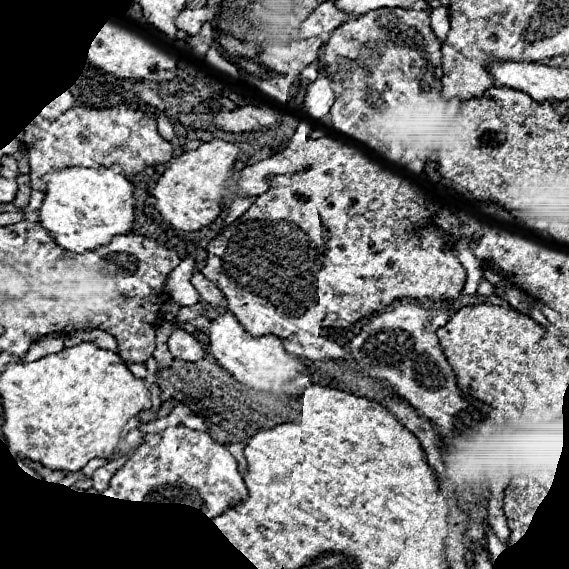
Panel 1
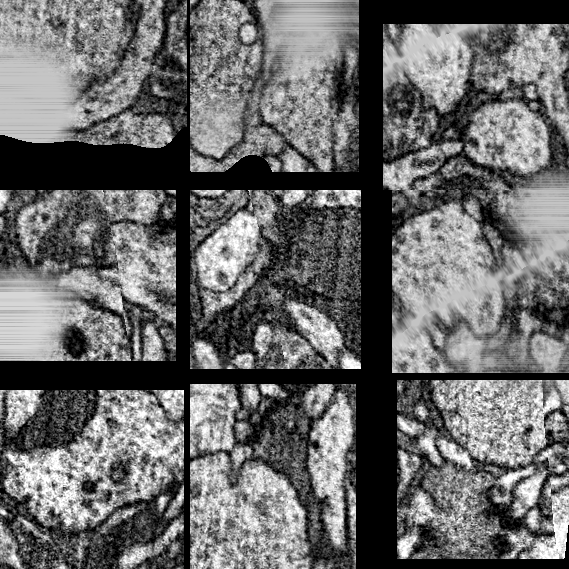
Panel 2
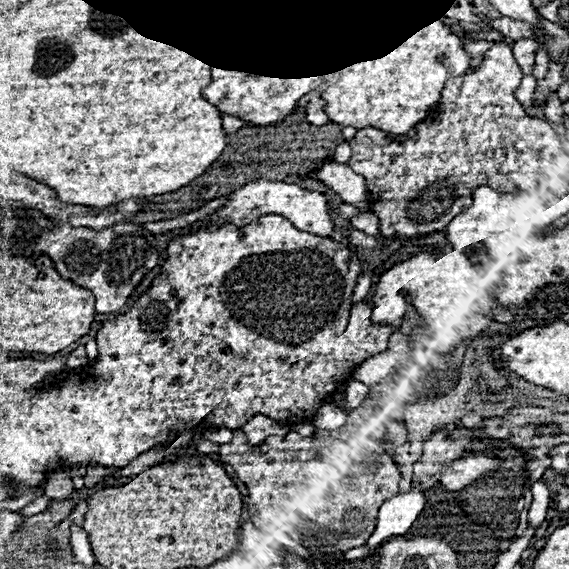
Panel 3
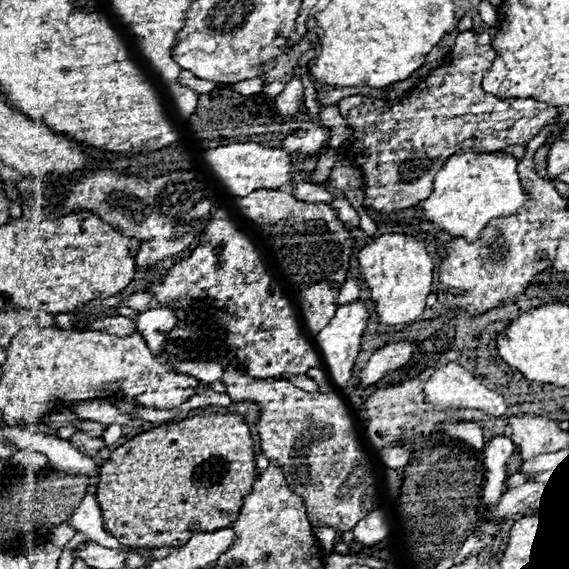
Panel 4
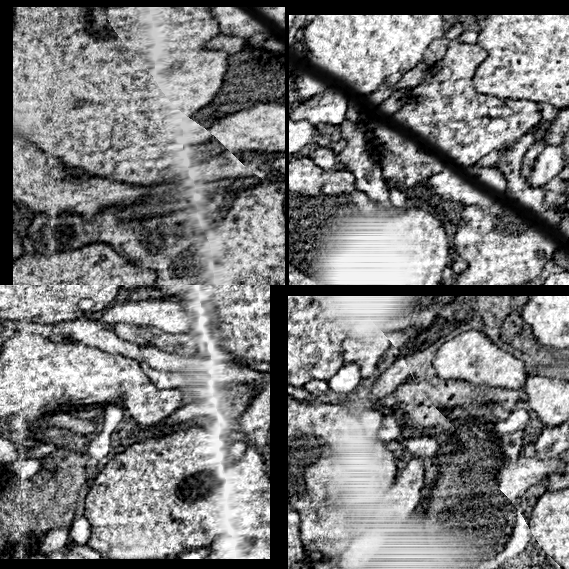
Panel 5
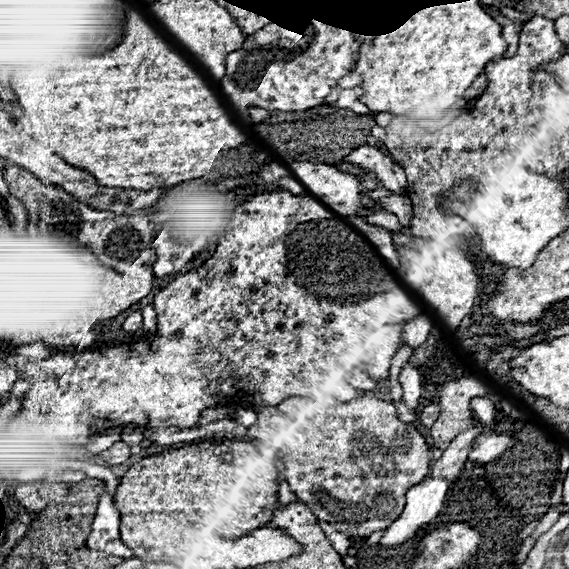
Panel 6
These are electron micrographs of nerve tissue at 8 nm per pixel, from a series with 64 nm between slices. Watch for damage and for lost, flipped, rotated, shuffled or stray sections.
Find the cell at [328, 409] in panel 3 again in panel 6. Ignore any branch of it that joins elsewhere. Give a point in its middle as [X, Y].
[360, 380]

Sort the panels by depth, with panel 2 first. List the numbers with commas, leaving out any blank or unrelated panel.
2, 5, 4, 1, 6, 3

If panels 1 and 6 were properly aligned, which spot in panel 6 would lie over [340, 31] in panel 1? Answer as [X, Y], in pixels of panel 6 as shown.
[422, 472]

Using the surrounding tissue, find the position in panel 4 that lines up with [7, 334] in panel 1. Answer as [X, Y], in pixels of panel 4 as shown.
[479, 39]

